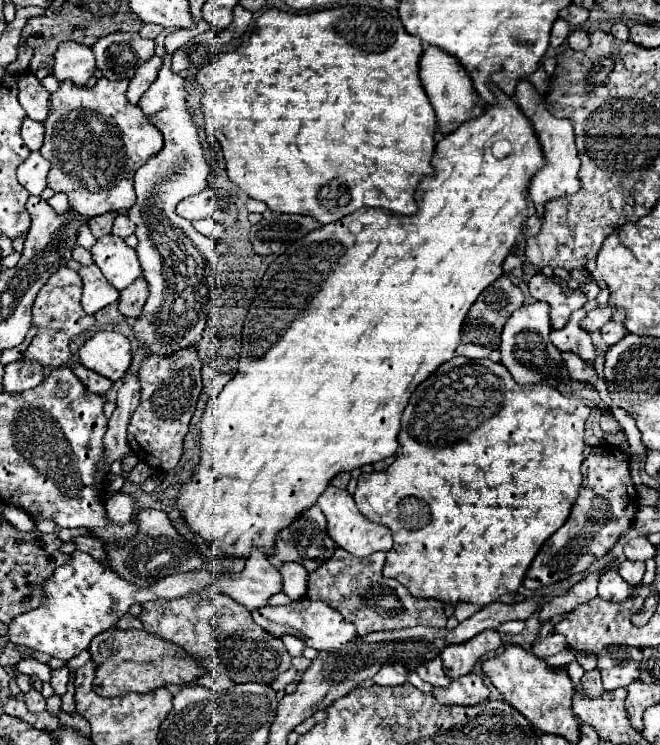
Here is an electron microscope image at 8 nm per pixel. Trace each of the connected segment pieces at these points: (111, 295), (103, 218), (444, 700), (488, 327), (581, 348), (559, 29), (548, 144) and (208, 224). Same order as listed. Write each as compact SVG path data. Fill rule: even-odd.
M90 264L90 266L80 266L78 270L82 282L84 282L84 294L82 294L82 308L88 314L98 312L100 308L112 304L118 300L118 290L110 288L110 284L106 284L102 272L98 266Z
M106 212L106 214L100 214L100 216L90 218L88 224L90 224L90 232L94 234L94 238L108 234L112 230L112 222L114 222L116 216L118 216L116 212Z
M470 672L446 688L434 688L434 698L440 704L460 704L460 706L476 706L482 700L488 700L488 686L484 684L484 678Z
M502 274L498 280L494 280L472 304L472 308L466 314L464 326L462 326L462 342L456 348L458 356L466 356L470 360L480 360L486 358L492 350L498 350L500 346L500 334L506 324L506 320L512 316L514 310L518 310L524 304L524 294L518 286L510 282L506 274Z
M581 308L576 310L568 324L562 330L552 330L550 332L550 342L558 348L558 350L570 350L576 352L578 356L582 356L582 360L588 366L594 366L596 360L596 348L590 340L590 334L586 330L580 328L580 320L586 316L586 311Z
M556 20L554 22L554 28L552 28L552 34L550 34L550 46L552 48L562 46L566 42L568 34L570 34L570 26L564 24L564 20Z
M522 78L516 84L514 100L516 100L518 108L522 108L524 116L532 122L534 134L538 136L538 142L542 146L542 154L544 154L544 160L546 160L546 164L530 178L528 194L530 194L532 202L534 204L546 204L546 200L578 192L578 188L580 188L580 180L578 180L580 160L578 160L578 152L576 152L576 144L574 144L574 128L572 128L572 124L568 120L564 120L564 118L554 118L546 110L546 106L544 106L540 94L536 92L536 88L530 82L522 80Z
M212 218L196 220L196 222L192 222L192 224L194 224L194 228L196 228L200 234L204 234L204 236L210 236L210 234L212 234L212 240L214 240L214 238L218 238L218 236L220 236L220 232L222 232L222 226L220 226L220 224L216 224Z

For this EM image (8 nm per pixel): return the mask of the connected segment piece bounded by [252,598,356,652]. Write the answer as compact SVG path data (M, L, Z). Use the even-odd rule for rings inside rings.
M306 598L292 602L290 606L258 608L258 612L252 612L252 618L260 628L264 628L274 638L282 638L286 634L292 634L292 636L304 640L306 646L316 648L316 650L324 650L324 652L344 648L352 638L356 638L354 624L342 620L342 616L338 616L338 612L334 612L334 608L326 608L326 604L318 604L318 602L306 600Z

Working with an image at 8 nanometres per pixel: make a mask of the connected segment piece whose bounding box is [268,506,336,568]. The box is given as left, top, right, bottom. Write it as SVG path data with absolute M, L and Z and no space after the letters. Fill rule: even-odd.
M312 506L290 528L286 528L286 530L282 530L278 534L274 552L272 552L272 556L268 556L268 560L270 560L270 564L274 568L280 568L286 562L298 562L302 566L308 566L306 562L310 562L310 560L318 560L318 562L330 560L334 550L336 550L336 542L326 532L326 518L324 518L324 514L322 514L322 510L318 506Z

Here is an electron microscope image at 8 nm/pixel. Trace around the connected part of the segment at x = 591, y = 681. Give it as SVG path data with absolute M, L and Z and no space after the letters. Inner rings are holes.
M590 670L582 676L578 688L588 696L588 698L598 698L604 694L604 688L602 688L602 682L600 682L600 672L598 670Z

